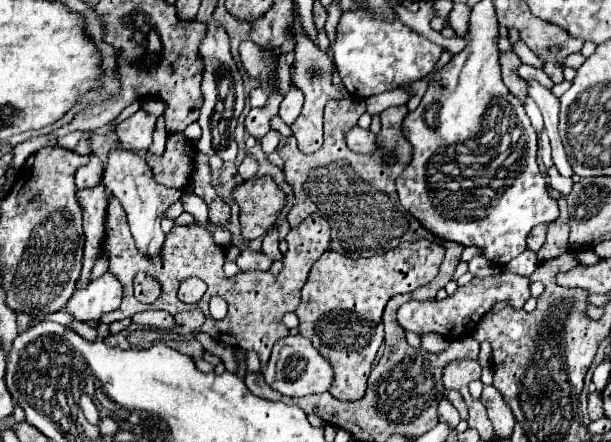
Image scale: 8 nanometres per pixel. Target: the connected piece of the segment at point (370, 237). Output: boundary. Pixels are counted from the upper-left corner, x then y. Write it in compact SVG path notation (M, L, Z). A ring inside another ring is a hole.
M348 97L342 101L328 101L324 109L324 143L316 153L304 155L294 137L288 139L280 157L284 161L284 173L288 183L294 189L296 203L288 213L290 227L298 227L298 221L304 221L312 213L320 213L330 221L332 227L332 249L348 255L352 259L372 257L384 253L386 249L396 247L402 239L414 241L418 237L430 239L426 229L402 209L396 195L396 177L406 169L412 159L412 145L402 135L402 121L408 113L406 105L388 107L384 111L384 127L378 133L378 141L384 149L396 151L400 161L394 167L384 167L380 157L368 157L352 153L346 145L346 133L358 123L364 105L362 99Z

